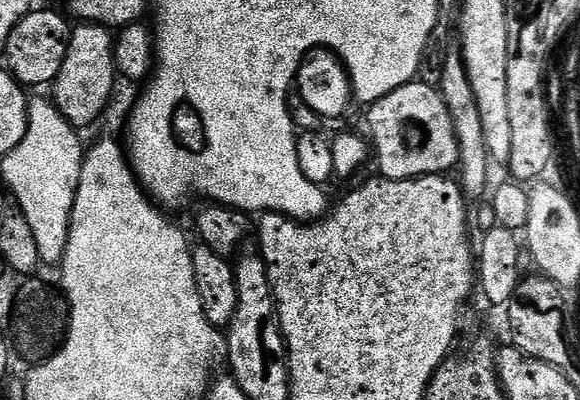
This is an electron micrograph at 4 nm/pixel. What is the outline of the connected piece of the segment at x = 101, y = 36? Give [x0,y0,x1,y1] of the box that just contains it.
[53,22,115,129]

